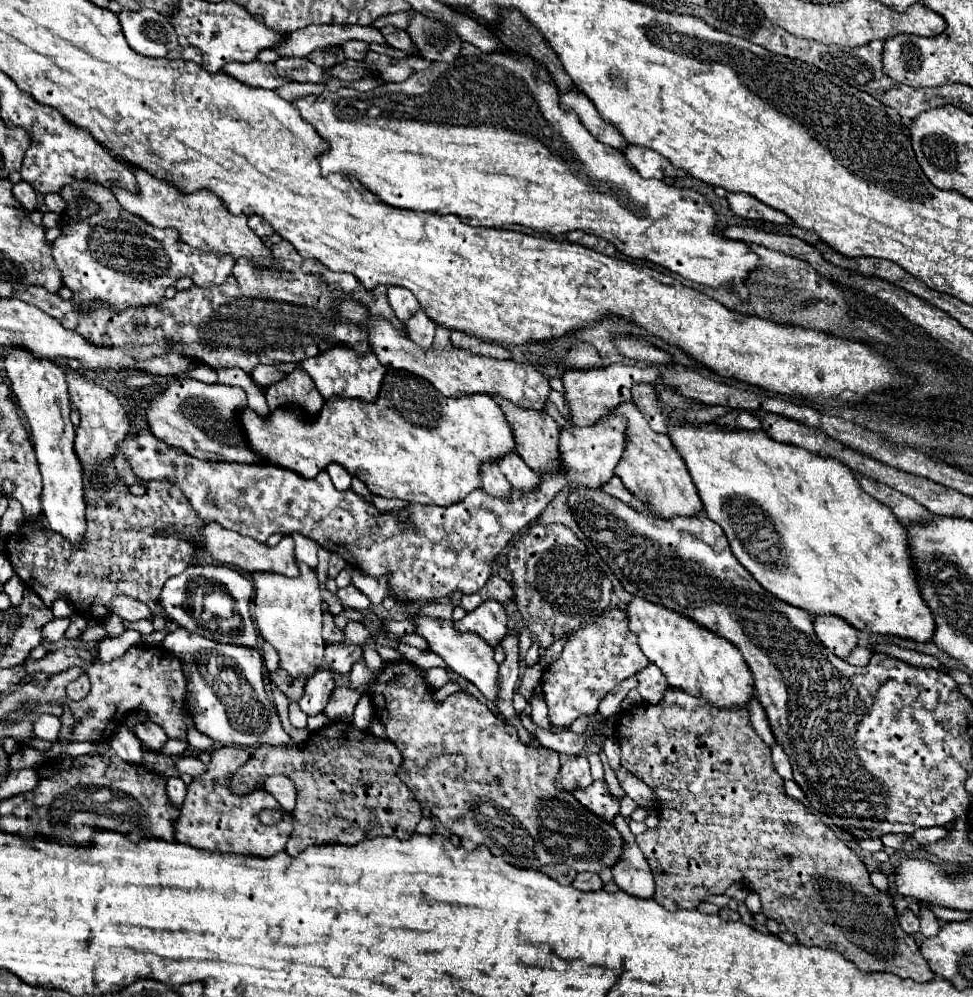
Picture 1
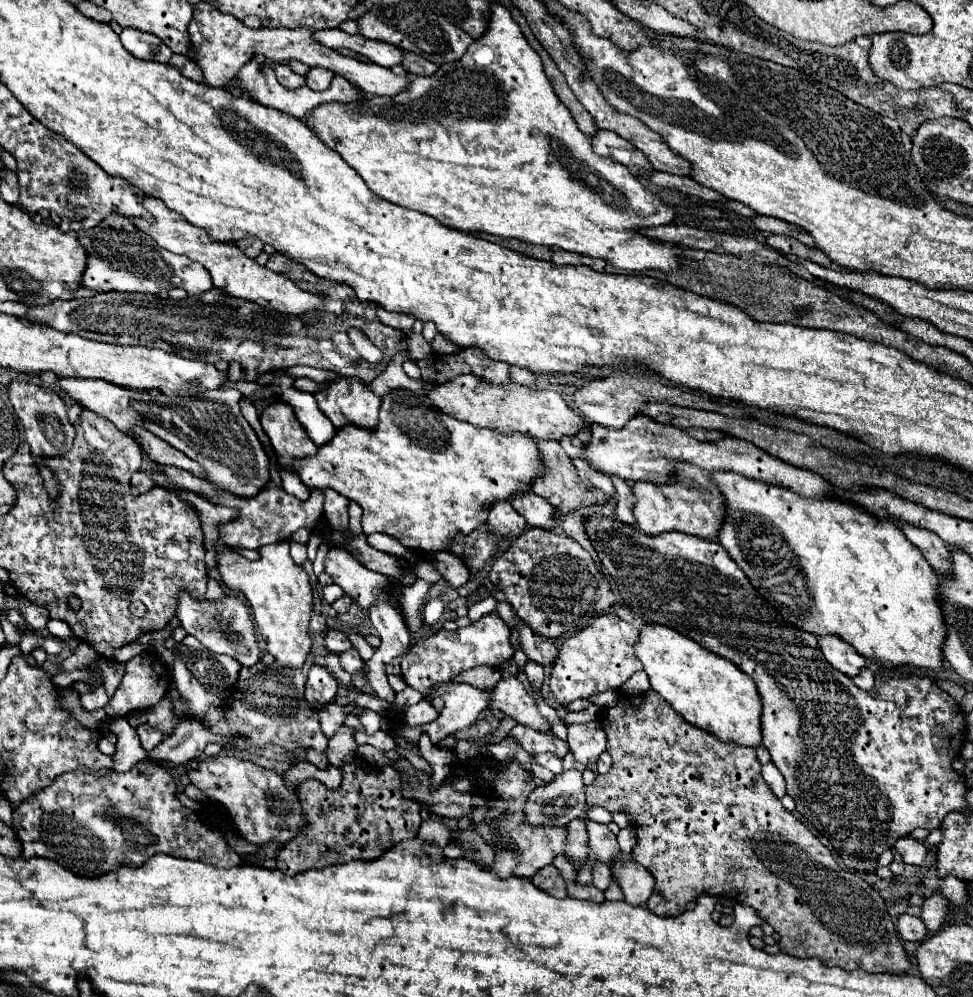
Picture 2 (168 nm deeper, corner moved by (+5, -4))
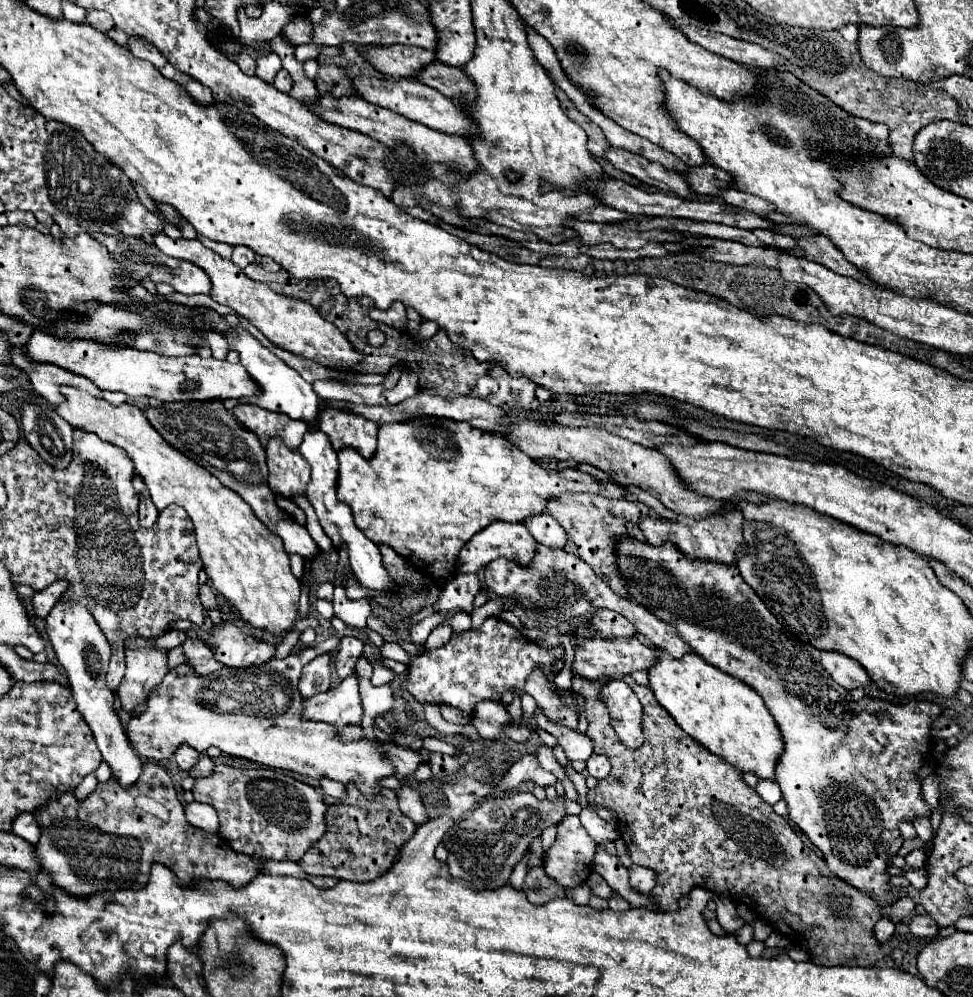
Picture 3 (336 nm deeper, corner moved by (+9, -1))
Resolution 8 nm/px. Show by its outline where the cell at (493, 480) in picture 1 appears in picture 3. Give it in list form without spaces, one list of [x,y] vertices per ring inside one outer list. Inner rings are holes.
[[[492,522],[474,534],[458,554],[460,572],[476,572],[498,556],[528,564],[536,550],[536,540],[524,524]]]

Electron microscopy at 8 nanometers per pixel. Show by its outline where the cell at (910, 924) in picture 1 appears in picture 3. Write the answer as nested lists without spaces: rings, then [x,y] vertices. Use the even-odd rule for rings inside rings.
[[[914,916],[908,924],[908,930],[918,938],[934,938],[938,934],[938,926],[930,916]]]

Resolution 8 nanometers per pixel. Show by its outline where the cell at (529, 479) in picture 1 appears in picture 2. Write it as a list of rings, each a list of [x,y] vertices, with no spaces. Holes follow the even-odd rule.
[[[524,493],[520,497],[514,497],[512,507],[526,519],[526,523],[530,527],[540,527],[540,529],[554,529],[554,519],[556,513],[552,509],[552,505],[548,505],[548,501],[544,501],[542,497],[536,497],[534,493]]]

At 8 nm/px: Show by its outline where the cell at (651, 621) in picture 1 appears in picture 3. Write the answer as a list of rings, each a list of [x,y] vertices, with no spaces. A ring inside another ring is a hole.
[[[654,648],[658,658],[648,668],[650,688],[676,720],[676,724],[710,752],[722,756],[738,770],[752,770],[758,778],[774,778],[776,758],[782,752],[782,738],[774,718],[768,714],[762,698],[738,678],[722,674],[712,664],[704,662],[698,654],[684,654],[680,660],[672,658],[666,650]]]

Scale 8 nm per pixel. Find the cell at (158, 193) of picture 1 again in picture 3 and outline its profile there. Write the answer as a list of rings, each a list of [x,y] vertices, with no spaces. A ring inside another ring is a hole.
[[[160,232],[160,234],[154,234],[154,244],[166,256],[188,260],[200,266],[202,270],[206,270],[206,274],[212,280],[210,296],[218,304],[230,306],[238,314],[242,314],[246,320],[250,320],[276,346],[290,350],[292,354],[298,354],[302,358],[320,362],[328,368],[342,370],[342,372],[346,372],[348,366],[354,366],[356,362],[362,360],[362,354],[352,348],[346,336],[332,322],[322,318],[322,314],[310,302],[304,302],[300,298],[288,298],[284,294],[276,294],[270,286],[264,286],[264,282],[250,282],[250,278],[240,268],[236,268],[232,260],[218,256],[214,250],[206,248],[200,240],[188,240],[188,238],[172,240],[164,232]]]

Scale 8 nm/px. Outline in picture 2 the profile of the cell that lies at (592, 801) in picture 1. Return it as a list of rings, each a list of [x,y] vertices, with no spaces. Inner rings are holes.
[[[586,819],[586,825],[588,825],[588,837],[590,837],[590,849],[592,849],[592,855],[596,857],[596,861],[600,863],[614,863],[616,857],[620,855],[620,849],[618,849],[618,843],[616,843],[616,837],[610,833],[610,829],[602,823],[594,823],[594,821],[588,821]]]

